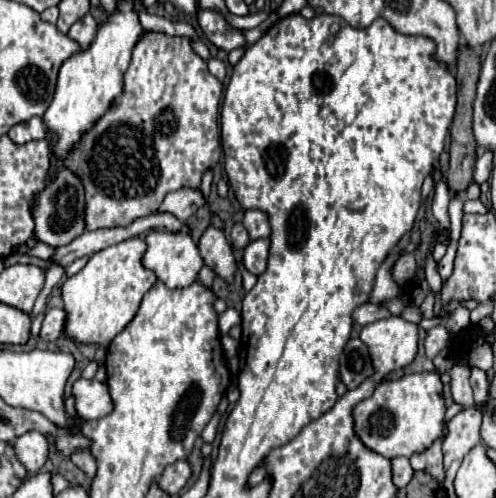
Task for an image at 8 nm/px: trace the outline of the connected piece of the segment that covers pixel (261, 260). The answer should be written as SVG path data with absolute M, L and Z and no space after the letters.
M256 239L250 241L244 249L244 257L242 257L242 265L254 273L254 275L262 275L266 271L266 261L268 261L268 249L270 249L270 239Z

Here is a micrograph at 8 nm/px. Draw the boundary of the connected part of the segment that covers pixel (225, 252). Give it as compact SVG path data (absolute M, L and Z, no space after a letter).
M208 227L200 237L200 255L204 263L226 283L234 283L236 275L236 259L232 253L232 247L224 233L216 227Z

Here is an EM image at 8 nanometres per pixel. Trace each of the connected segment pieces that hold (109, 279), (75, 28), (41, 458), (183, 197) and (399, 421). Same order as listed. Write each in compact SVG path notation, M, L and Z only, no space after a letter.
M142 237L126 239L118 245L94 253L84 265L84 269L64 281L62 301L68 313L64 327L66 337L78 343L108 345L132 321L144 293L150 291L158 281L154 271L142 265L146 249L148 245Z
M88 13L88 15L84 15L84 19L76 21L76 23L70 27L68 35L70 35L74 41L78 41L82 49L86 49L86 47L92 43L94 35L96 35L96 27L98 27L98 25L96 25L94 17Z
M28 431L28 433L20 435L12 443L12 447L16 451L16 457L20 459L20 463L26 467L26 471L30 475L38 473L38 469L48 459L48 439L38 431Z
M180 189L166 195L158 211L168 211L176 215L180 221L186 221L190 215L194 215L196 209L206 205L206 197L200 189Z
M412 373L388 383L380 383L372 397L360 401L354 407L354 429L366 447L388 459L400 455L412 457L414 453L422 453L434 441L442 439L444 415L446 403L442 397L440 373Z

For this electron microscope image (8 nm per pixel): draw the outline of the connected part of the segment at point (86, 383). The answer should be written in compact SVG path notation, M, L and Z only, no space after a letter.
M78 379L72 395L76 399L76 413L84 419L100 419L112 411L112 397L106 383L96 379Z

